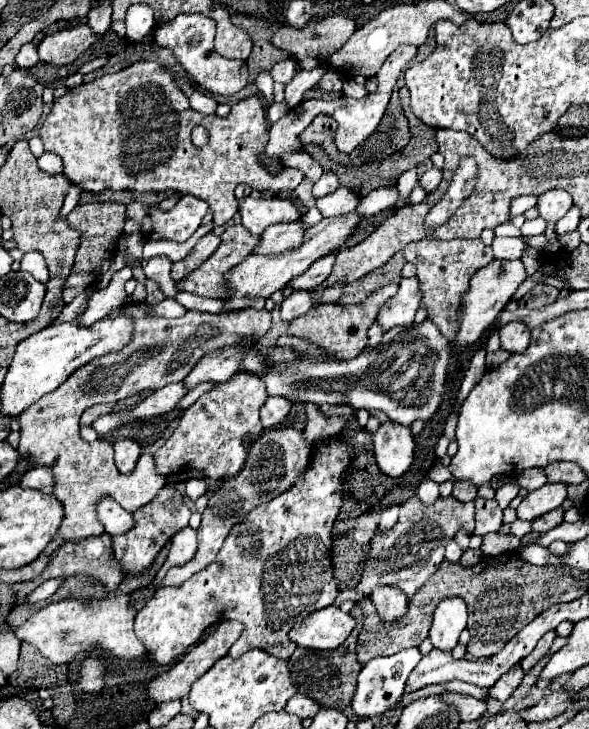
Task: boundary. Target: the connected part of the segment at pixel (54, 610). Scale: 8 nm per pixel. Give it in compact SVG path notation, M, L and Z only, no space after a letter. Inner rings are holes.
M111 596L89 604L81 600L63 600L33 614L25 624L15 628L15 636L35 646L51 664L69 664L75 658L91 654L131 660L145 654L145 646L133 632L133 618L135 610L129 606L129 596Z

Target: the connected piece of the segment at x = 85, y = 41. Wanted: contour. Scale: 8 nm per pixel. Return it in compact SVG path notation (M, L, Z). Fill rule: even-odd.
M81 24L77 28L59 30L51 36L45 36L45 40L39 44L39 56L43 62L49 62L53 66L67 66L71 64L81 52L85 52L97 36L89 32L87 24Z

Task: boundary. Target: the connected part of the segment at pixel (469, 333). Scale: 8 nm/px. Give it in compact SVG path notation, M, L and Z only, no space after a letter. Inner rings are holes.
M493 260L485 268L477 270L471 276L467 292L461 296L461 306L457 310L459 330L455 334L455 340L451 342L451 348L455 352L461 352L461 350L473 346L481 338L485 328L497 320L499 312L505 308L505 304L511 300L511 296L515 294L515 290L519 288L519 284L525 278L527 278L527 274L525 274L525 266L521 260Z

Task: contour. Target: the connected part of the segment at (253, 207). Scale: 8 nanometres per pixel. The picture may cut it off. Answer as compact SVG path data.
M247 196L239 200L239 214L241 214L243 226L255 236L261 236L263 230L271 224L293 222L299 218L295 204L285 196L273 196L273 198Z

